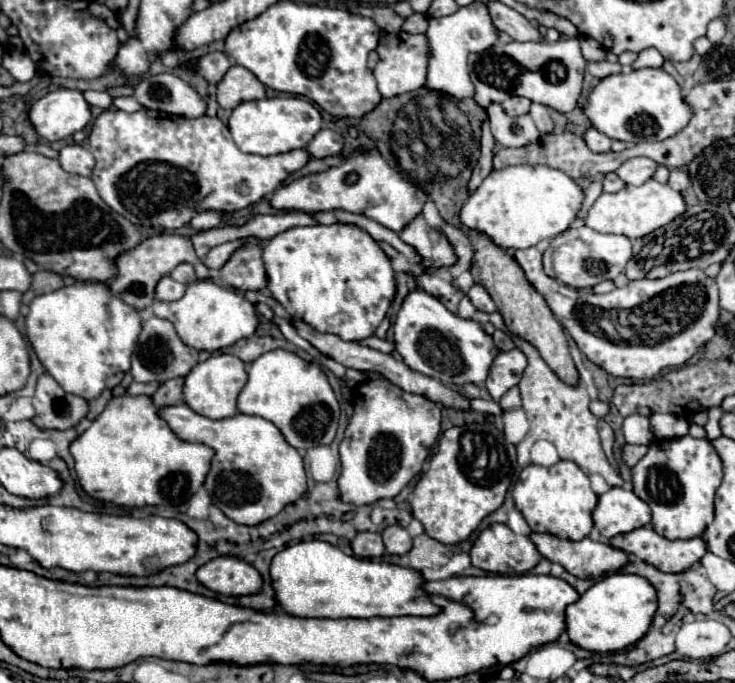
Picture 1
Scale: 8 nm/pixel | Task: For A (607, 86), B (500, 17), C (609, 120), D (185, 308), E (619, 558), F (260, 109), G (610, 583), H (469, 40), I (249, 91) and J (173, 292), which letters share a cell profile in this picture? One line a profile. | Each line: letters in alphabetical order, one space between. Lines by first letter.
A C
B
D
E
F
G
H
I
J

